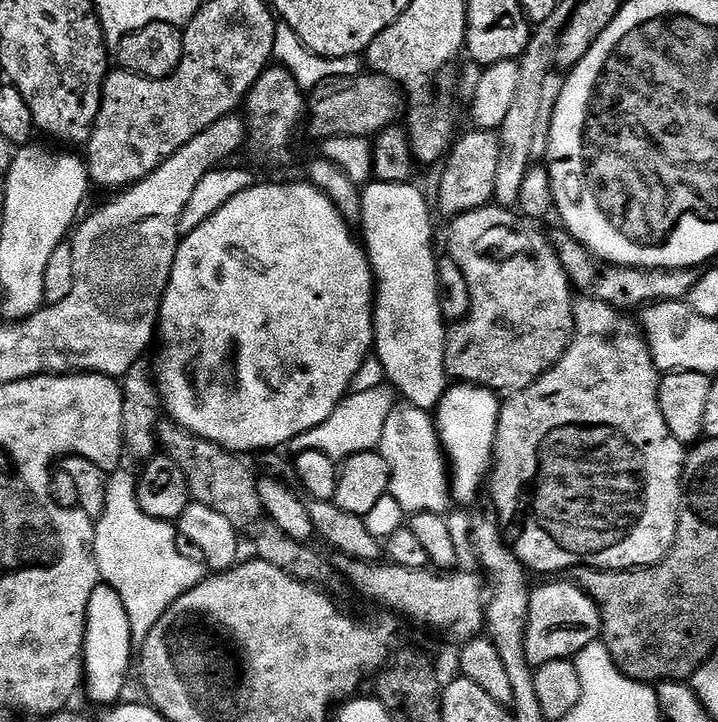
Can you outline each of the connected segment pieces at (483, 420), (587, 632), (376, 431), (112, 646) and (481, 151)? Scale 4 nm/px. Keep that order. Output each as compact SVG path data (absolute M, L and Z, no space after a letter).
M453 383L442 396L434 412L440 447L450 465L450 496L457 505L468 506L476 500L480 487L485 487L494 463L496 431L500 417L501 397L488 388L475 384Z
M575 582L568 584L544 584L541 588L533 587L528 597L528 625L526 626L526 658L533 669L546 666L550 662L567 661L579 656L586 646L597 643L600 635L600 611L596 603L583 592Z
M391 386L364 388L361 392L355 392L353 391L341 400L334 414L330 414L330 418L326 418L322 426L314 426L314 430L294 438L290 445L291 451L294 450L293 453L299 454L318 450L337 462L349 460L351 456L357 456L363 452L377 451L382 442L386 418L398 405L398 393Z
M103 582L96 585L94 594L90 594L88 603L88 621L84 631L84 674L86 692L92 695L97 706L115 705L124 692L124 683L128 680L128 667L134 664L134 641L130 618L122 598Z
M471 131L465 136L463 133L457 139L442 164L444 173L440 176L440 208L448 218L487 208L494 200L494 177L498 174L500 138L496 132Z

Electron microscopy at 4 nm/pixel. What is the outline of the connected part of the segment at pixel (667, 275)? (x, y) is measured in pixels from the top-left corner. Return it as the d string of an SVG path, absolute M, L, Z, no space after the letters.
M559 230L551 233L552 249L556 252L568 282L581 297L606 302L625 314L647 308L649 304L667 300L684 300L698 282L700 272L696 268L627 268L602 260L591 252L585 244L578 242L571 231Z

